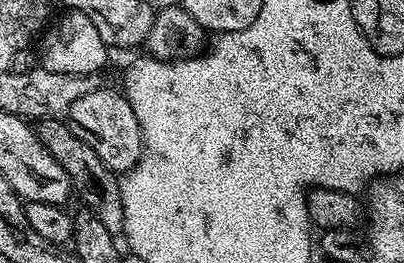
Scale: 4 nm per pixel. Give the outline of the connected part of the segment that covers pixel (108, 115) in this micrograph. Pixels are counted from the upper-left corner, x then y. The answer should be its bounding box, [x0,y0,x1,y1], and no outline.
[67,88,144,172]

